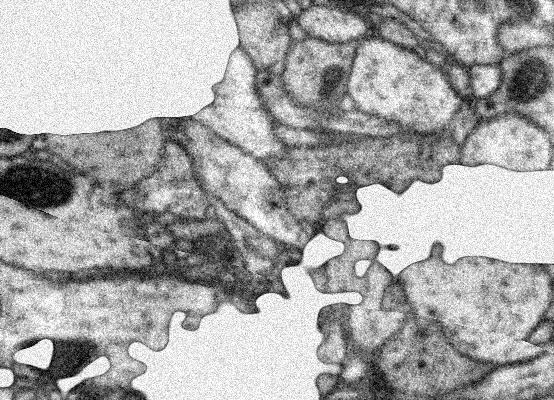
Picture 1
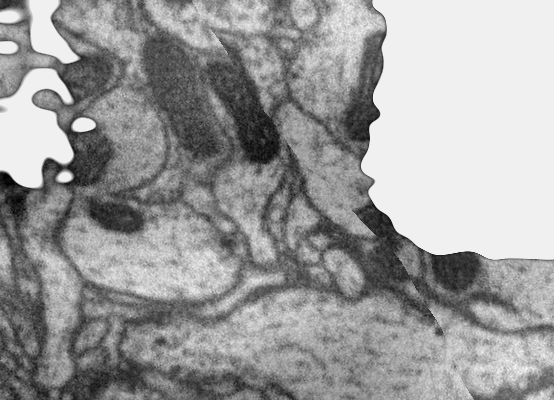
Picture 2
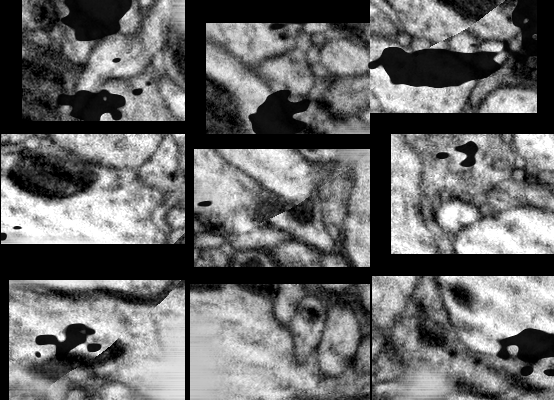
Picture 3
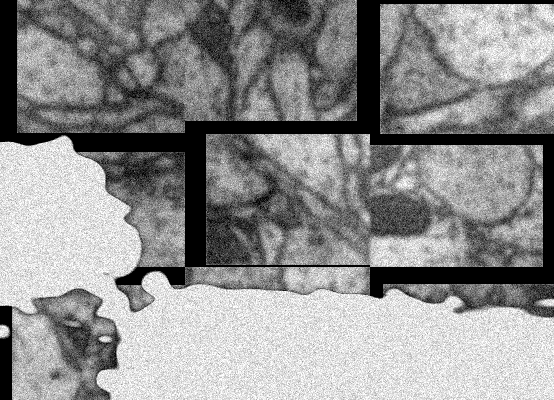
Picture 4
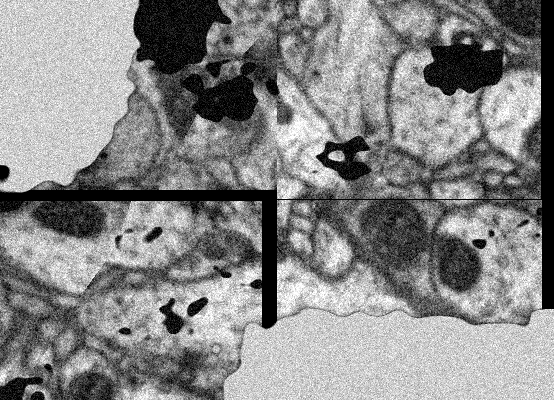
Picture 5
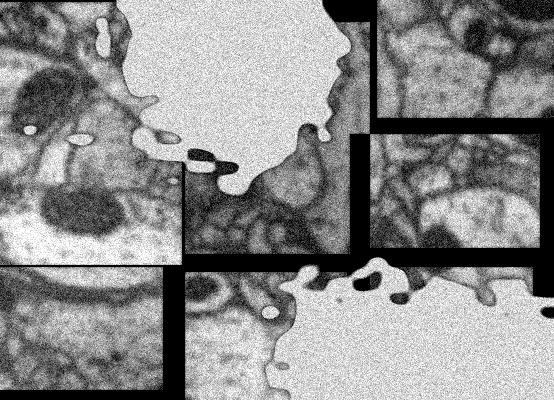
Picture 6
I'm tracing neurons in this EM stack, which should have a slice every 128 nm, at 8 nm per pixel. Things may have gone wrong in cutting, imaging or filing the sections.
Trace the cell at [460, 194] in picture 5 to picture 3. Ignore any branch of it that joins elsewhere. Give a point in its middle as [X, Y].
[455, 214]

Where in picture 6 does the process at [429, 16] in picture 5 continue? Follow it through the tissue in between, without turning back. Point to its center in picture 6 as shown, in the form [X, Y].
[401, 10]

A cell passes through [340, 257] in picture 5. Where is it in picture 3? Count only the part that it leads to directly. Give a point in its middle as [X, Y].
[336, 353]

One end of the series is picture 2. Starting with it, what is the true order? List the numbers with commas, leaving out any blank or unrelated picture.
2, 5, 6, 3, 1, 4

